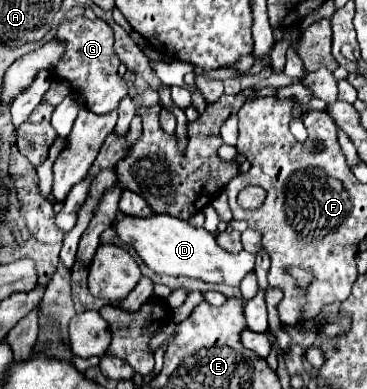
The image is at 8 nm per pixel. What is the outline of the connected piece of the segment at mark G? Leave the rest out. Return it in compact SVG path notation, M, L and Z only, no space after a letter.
M75 17L63 21L55 37L67 41L67 49L65 55L51 67L51 75L57 79L71 81L75 93L83 97L85 107L89 111L99 115L113 111L119 105L119 101L127 95L127 83L118 75L121 62L113 53L113 29L101 19L89 21L87 17Z

